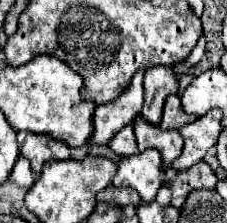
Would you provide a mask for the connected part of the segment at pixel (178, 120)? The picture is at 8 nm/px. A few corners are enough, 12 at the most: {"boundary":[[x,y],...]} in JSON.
{"boundary":[[169,95],[161,129],[179,129],[197,115],[187,115],[179,95]]}

